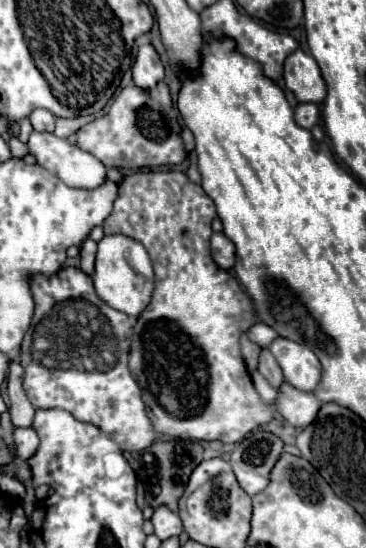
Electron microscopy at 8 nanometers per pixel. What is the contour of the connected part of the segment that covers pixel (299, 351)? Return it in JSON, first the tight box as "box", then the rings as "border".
{"box":[269,337,321,391],"border":[[[277,337],[275,343],[269,345],[269,351],[281,365],[285,381],[289,385],[293,385],[299,391],[313,391],[317,387],[321,363],[309,347],[285,337]]]}

